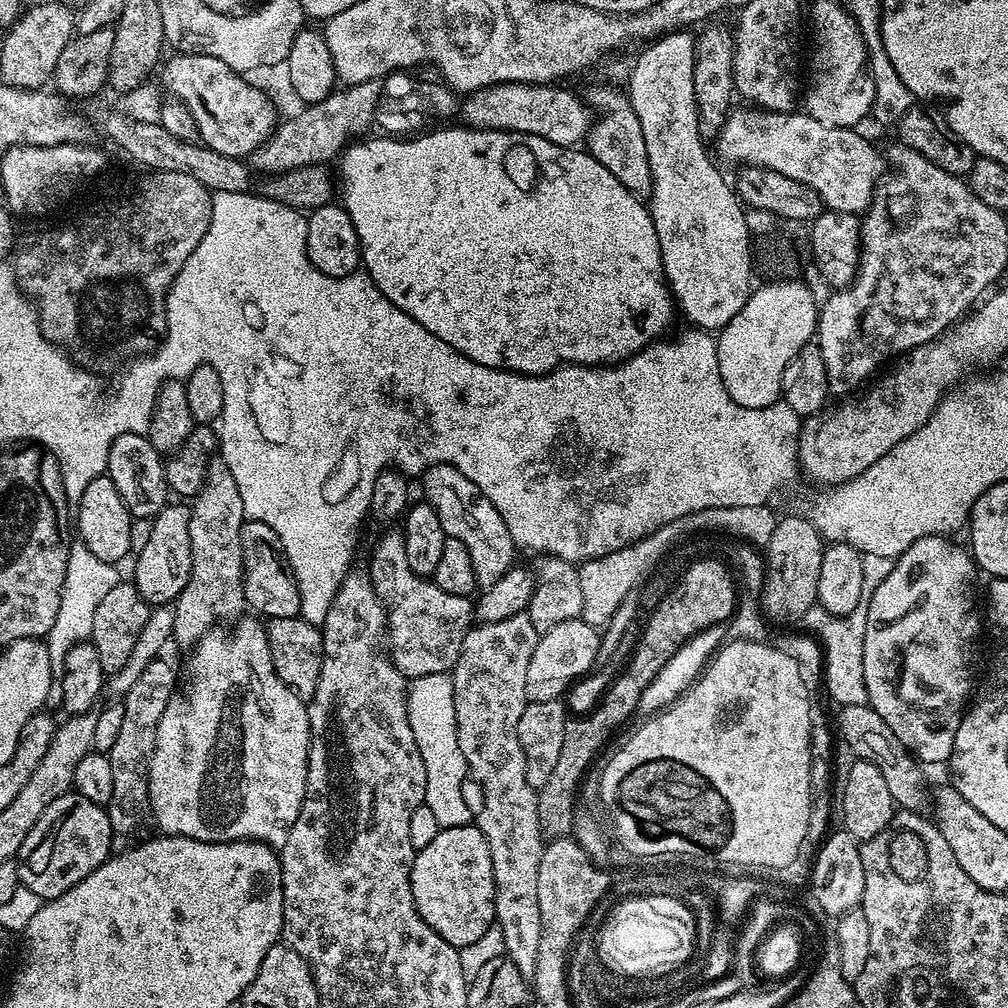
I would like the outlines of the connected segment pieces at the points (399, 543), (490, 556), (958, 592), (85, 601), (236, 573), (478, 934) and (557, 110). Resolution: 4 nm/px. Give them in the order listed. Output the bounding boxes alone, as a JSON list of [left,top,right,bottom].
[[366,531,474,678],[422,464,518,589],[862,536,982,766],[50,542,118,662],[172,459,245,650],[412,823,496,950],[458,84,594,148]]

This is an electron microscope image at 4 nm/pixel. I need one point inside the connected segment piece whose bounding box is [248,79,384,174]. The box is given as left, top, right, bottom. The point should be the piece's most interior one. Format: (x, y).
(319, 132)

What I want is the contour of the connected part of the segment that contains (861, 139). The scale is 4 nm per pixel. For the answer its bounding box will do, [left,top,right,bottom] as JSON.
[714,110,886,212]

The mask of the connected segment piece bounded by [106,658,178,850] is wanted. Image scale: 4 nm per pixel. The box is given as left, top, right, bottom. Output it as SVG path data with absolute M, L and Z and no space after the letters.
M157 658L150 662L150 666L146 666L146 670L142 670L142 674L138 674L138 682L134 682L134 686L130 686L130 690L122 698L122 727L114 746L106 754L108 765L114 774L114 790L106 806L112 827L113 849L132 848L149 839L148 827L151 829L154 821L148 789L148 767L156 749L158 722L162 722L162 714L177 692L175 670L164 658Z

